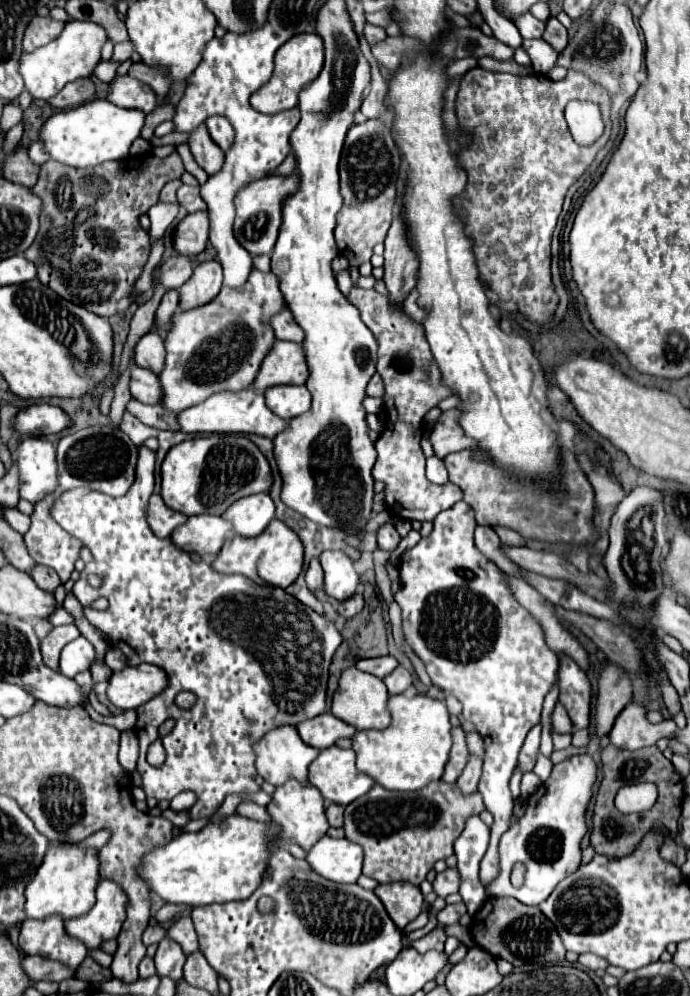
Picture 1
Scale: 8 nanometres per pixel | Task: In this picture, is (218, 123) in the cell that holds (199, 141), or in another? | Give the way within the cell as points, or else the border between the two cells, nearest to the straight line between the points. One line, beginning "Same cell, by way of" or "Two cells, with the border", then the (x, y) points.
Two cells, with the border (205, 124), (206, 130), (208, 131), (210, 138), (216, 143), (216, 146), (218, 146), (218, 148), (220, 148), (220, 150), (223, 150), (225, 153)

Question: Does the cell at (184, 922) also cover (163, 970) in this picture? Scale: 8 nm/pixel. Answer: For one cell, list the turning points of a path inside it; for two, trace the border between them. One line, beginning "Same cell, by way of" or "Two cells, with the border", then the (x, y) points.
Two cells, with the border (167, 935), (170, 938), (173, 938), (176, 942), (178, 942), (178, 944), (181, 945), (184, 954), (187, 955)

